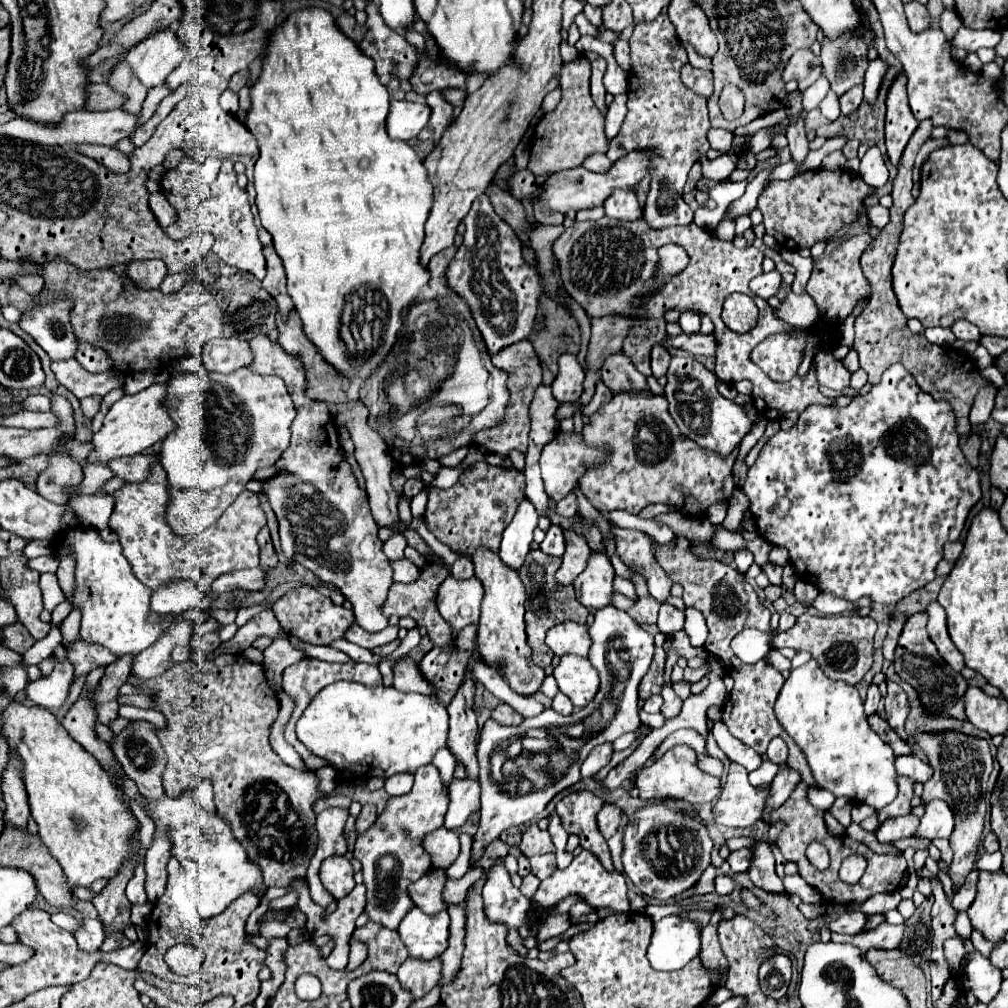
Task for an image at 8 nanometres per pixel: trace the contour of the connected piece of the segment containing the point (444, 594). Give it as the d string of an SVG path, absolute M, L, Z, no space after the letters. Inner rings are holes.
M448 577L438 591L436 607L452 631L462 631L466 625L472 625L480 617L480 601L482 601L482 583L472 577L466 581L458 581Z

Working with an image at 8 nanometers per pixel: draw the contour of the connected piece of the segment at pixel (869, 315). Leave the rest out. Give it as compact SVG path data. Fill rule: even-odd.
M922 119L914 131L914 135L910 137L904 155L900 159L898 165L898 175L894 179L894 187L892 187L892 207L890 207L890 223L880 229L878 235L872 237L870 245L866 247L866 251L862 253L860 265L864 271L864 277L870 283L870 295L866 297L866 307L862 309L862 313L856 317L854 321L854 349L858 353L860 359L860 367L868 373L868 381L872 385L876 385L882 377L882 373L892 365L892 363L900 363L906 367L906 371L918 381L918 385L930 393L936 399L944 399L952 405L954 413L956 413L956 431L958 435L966 435L970 431L968 425L968 411L972 409L972 401L978 395L978 391L986 385L990 385L988 379L982 377L982 373L978 371L978 367L972 363L970 357L964 357L960 353L956 353L950 347L940 347L930 343L924 335L914 335L908 325L906 325L906 317L896 301L894 289L892 289L892 263L896 257L896 249L900 243L900 231L902 231L902 217L904 211L914 203L914 197L910 195L912 189L912 167L914 167L914 157L920 151L922 143L930 137L932 133L932 121L930 119Z

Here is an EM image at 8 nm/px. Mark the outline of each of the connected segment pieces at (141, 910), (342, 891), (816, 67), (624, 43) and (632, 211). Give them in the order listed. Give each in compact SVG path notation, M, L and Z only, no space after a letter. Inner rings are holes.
M132 905L132 909L130 909L130 923L142 925L144 917L148 917L148 913L150 913L150 905Z
M332 855L322 861L320 881L334 895L334 899L340 899L352 891L352 887L356 885L352 875L354 875L354 869L350 861L342 855Z
M810 49L796 51L790 57L790 61L788 61L788 65L784 67L784 73L782 73L784 81L796 79L800 91L810 87L820 75L822 75L822 65L820 65L818 57Z
M620 40L614 45L614 57L618 65L626 72L629 72L630 67L630 45L628 40Z
M616 189L608 199L606 199L606 215L612 219L622 219L622 221L636 221L642 217L642 209L638 205L636 193L634 191L622 191Z

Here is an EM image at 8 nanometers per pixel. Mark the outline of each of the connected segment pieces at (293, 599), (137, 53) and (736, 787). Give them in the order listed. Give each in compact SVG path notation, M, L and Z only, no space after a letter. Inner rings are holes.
M310 585L290 589L278 601L274 601L274 615L288 635L294 635L312 645L330 645L336 639L344 639L346 631L356 623L352 609L346 609L344 605L334 605L328 597L324 597Z
M166 29L130 49L126 61L132 73L140 79L140 83L146 89L152 89L162 85L184 57L186 49L176 39L174 29Z
M730 765L730 787L724 787L716 805L714 821L728 827L748 827L756 823L766 807L768 789L756 789L746 781L742 765Z

